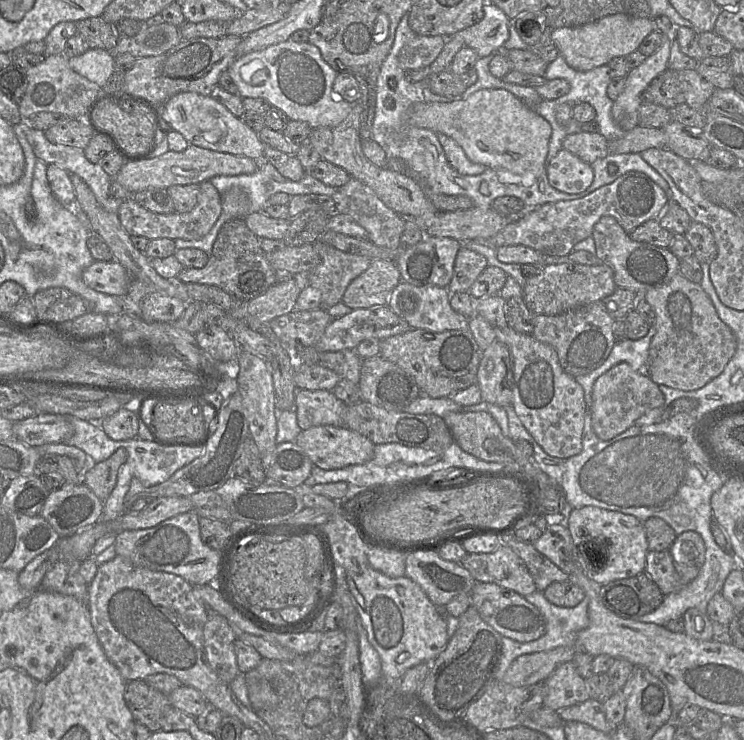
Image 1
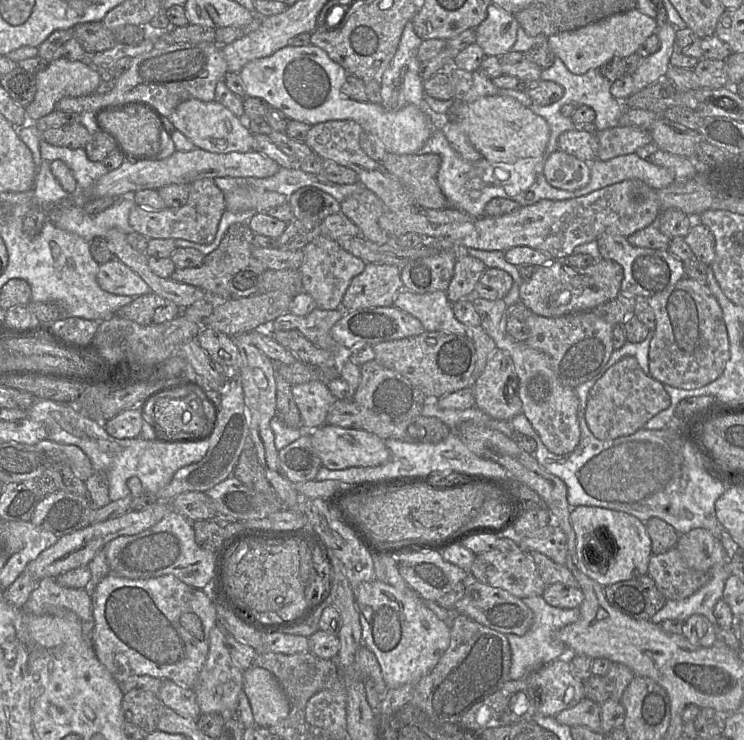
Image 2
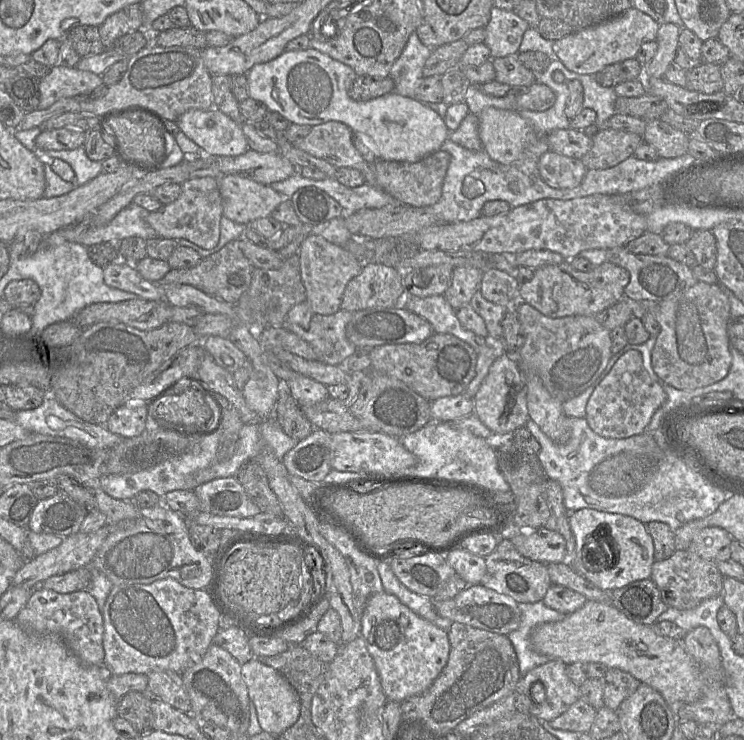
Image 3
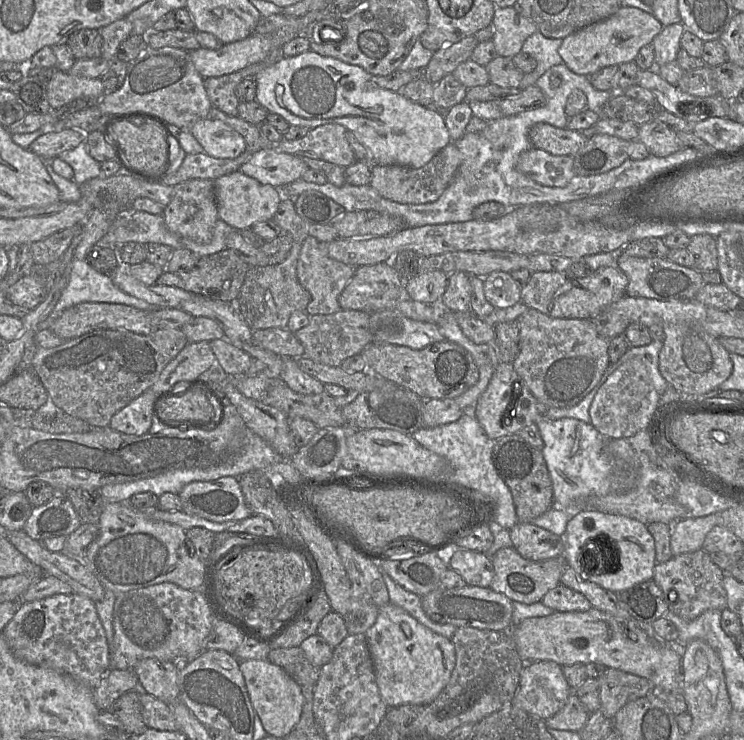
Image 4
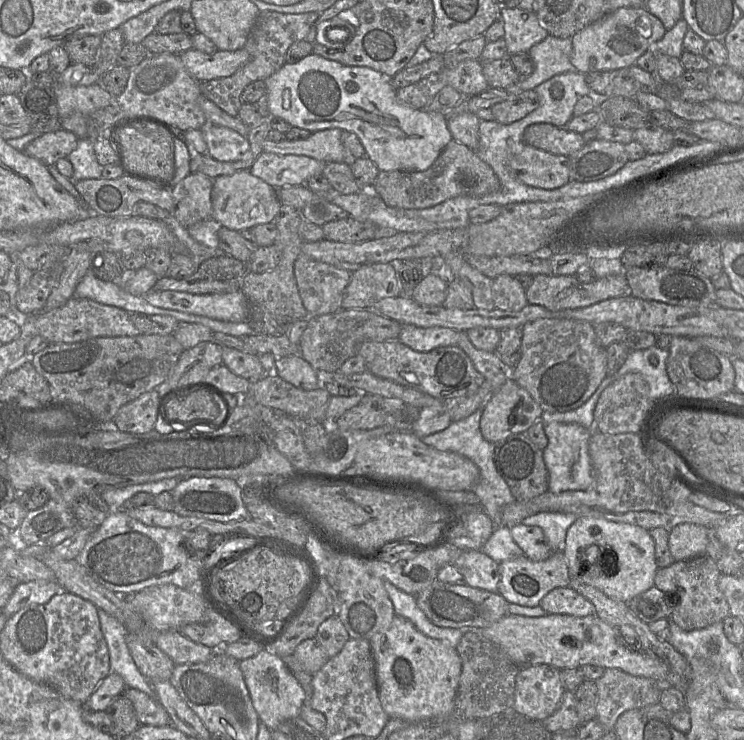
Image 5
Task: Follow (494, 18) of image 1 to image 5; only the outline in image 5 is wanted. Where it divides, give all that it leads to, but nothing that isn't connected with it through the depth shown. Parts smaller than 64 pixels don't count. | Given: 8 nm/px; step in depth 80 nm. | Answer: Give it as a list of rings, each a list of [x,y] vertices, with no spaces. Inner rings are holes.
[[[520,8],[502,9],[500,19],[504,24],[504,36],[508,56],[529,49],[549,34],[539,23],[534,11]]]

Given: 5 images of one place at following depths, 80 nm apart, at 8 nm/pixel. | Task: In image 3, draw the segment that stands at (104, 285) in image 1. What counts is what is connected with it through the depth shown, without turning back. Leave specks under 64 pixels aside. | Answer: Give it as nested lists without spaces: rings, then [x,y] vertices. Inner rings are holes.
[[[118,259],[107,265],[103,268],[104,282],[109,287],[136,294],[144,300],[165,301],[162,286],[145,280],[135,269],[135,264]]]

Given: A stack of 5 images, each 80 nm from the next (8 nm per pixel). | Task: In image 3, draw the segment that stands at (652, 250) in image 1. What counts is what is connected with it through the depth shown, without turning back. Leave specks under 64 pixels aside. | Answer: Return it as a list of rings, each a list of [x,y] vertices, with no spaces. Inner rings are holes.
[[[625,246],[607,249],[606,255],[608,261],[625,268],[630,274],[629,283],[624,290],[625,299],[661,302],[686,291],[698,282],[690,267],[668,255],[633,254]]]

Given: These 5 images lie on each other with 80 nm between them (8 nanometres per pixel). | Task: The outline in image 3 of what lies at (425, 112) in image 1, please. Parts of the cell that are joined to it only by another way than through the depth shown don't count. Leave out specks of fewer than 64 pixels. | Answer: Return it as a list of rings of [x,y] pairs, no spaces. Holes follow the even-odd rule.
[[[487,107],[478,118],[482,147],[496,162],[509,164],[519,159],[534,141],[532,126],[516,109]]]

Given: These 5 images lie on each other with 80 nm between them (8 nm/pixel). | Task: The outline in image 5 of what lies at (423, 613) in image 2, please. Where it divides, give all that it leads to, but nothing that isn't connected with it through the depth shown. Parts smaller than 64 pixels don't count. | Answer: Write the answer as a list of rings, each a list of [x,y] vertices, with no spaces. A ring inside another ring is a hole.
[[[395,615],[390,626],[369,640],[375,662],[378,696],[383,710],[390,718],[419,722],[432,718],[446,718],[455,706],[459,679],[462,671],[461,658],[447,642],[430,638],[421,633],[404,617]]]

